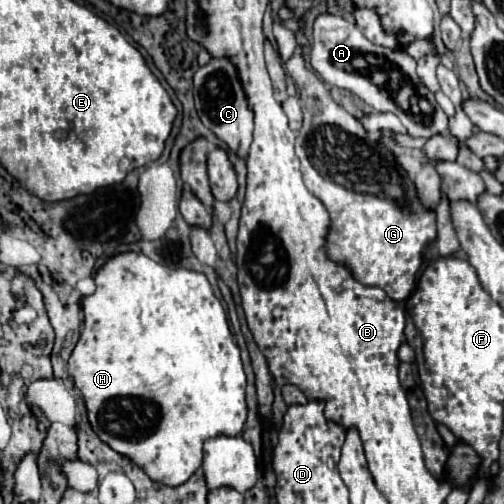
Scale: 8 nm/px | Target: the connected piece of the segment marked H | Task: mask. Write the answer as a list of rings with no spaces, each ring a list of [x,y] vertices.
[[[126,252],[110,258],[98,270],[94,280],[96,280],[96,292],[82,300],[84,326],[82,326],[82,336],[68,360],[68,374],[74,378],[76,388],[82,392],[88,408],[88,420],[92,424],[92,430],[100,436],[102,442],[106,442],[110,448],[114,448],[116,452],[120,452],[122,456],[138,464],[154,482],[160,482],[166,486],[182,486],[182,482],[186,482],[202,466],[202,444],[208,438],[214,438],[220,434],[240,434],[246,424],[246,414],[248,414],[246,372],[240,360],[240,348],[234,342],[234,336],[230,332],[226,312],[220,300],[214,296],[214,290],[202,272],[186,270],[186,268],[168,268],[150,260],[142,252]]]

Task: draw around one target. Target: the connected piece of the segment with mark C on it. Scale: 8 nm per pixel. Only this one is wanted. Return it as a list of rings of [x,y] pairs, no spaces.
[[[212,58],[206,66],[198,68],[194,74],[194,102],[202,124],[208,126],[220,140],[224,140],[238,156],[246,156],[252,144],[254,112],[250,110],[238,70],[230,58]]]

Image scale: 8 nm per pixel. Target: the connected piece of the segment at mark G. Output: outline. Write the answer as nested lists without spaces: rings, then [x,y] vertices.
[[[296,46],[292,58],[284,66],[300,88],[300,104],[304,110],[304,126],[296,138],[296,156],[302,162],[304,184],[326,206],[332,218],[330,234],[326,238],[328,256],[334,262],[350,266],[354,278],[362,284],[378,286],[386,290],[394,302],[404,302],[416,286],[416,274],[424,264],[424,250],[438,236],[436,212],[418,198],[414,180],[396,162],[394,154],[380,140],[372,138],[352,114],[338,106],[318,74],[314,74],[312,68],[306,68],[302,46]]]

